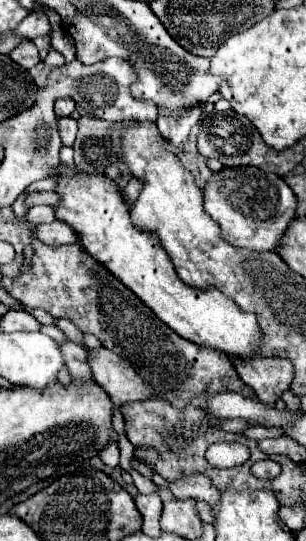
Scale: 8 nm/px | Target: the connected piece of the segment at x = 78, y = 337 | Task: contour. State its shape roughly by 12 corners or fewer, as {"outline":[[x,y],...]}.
{"outline":[[56,320],[58,328],[68,332],[72,342],[82,344],[90,351],[84,344],[84,332],[74,326],[70,320]]}

